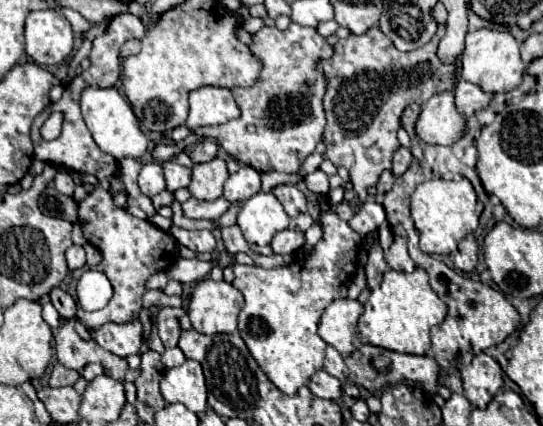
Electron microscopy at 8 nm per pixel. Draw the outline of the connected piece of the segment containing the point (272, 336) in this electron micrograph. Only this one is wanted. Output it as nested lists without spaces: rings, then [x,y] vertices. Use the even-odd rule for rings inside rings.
[[[324,209],[318,221],[322,239],[314,245],[314,251],[304,263],[274,269],[238,263],[232,267],[232,285],[244,295],[244,307],[238,315],[238,333],[260,369],[286,395],[296,395],[296,391],[308,385],[308,379],[322,369],[326,343],[316,333],[318,321],[332,299],[346,297],[346,283],[350,283],[352,275],[340,265],[356,265],[358,247],[362,247],[362,237],[332,209]]]

